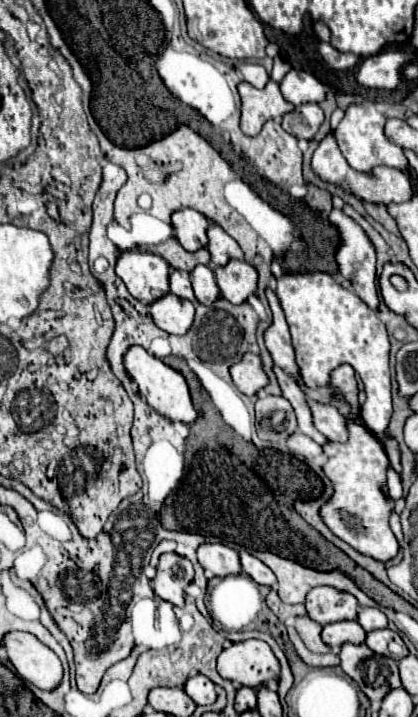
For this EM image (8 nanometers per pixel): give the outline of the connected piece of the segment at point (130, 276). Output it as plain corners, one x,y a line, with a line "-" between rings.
136,250
118,252
116,276
142,304
152,304
168,292
168,274
170,264
162,256

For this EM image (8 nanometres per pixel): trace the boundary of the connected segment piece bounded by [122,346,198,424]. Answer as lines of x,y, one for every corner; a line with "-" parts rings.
128,346
128,350
122,356
122,362
124,362
124,368
130,374
130,378
138,384
140,394
146,398
146,402
156,412
160,412
162,416
166,416
170,420
178,420
178,422
184,422
184,424
190,424
190,422
196,420
198,412
192,406
188,384
186,384
186,380
180,372
166,366
160,358
156,358
154,354
150,354
142,346

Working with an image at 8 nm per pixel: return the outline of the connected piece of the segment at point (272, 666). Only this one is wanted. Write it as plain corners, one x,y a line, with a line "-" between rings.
242,640
242,642
230,642
230,646
226,646
220,656
218,656
218,674
222,678
228,678
240,686
248,686
248,688
258,688
262,684
266,684
270,678
278,678
280,666
276,656
272,654
270,646
264,640

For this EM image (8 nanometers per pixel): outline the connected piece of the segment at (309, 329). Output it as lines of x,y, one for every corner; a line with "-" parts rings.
284,272
284,274
276,276
276,294
280,298
280,304
286,314
286,322
290,326
292,346
294,346
296,362
298,362
304,384
308,388
326,386
330,370
342,362
348,362
364,382
366,402
362,404
362,418
376,436
384,436
384,432
390,424
390,416
392,416
390,368
388,368
390,342
386,336
386,326
378,320
376,312
370,310
342,278
336,278
334,274
328,274
328,272
304,272
304,274

